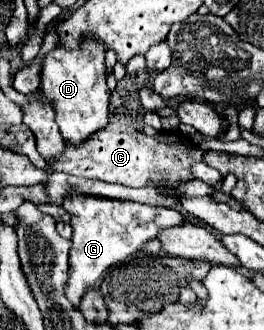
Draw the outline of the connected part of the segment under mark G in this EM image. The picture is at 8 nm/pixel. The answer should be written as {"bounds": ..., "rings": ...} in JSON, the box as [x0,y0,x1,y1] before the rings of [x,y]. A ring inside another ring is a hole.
{"bounds":[62,191,186,305],"rings":[[[68,191],[62,207],[70,213],[70,225],[74,229],[70,249],[70,279],[66,283],[66,297],[74,305],[80,305],[82,295],[96,285],[96,281],[108,267],[126,261],[126,257],[140,251],[142,245],[154,239],[162,229],[176,227],[186,221],[184,215],[176,209],[152,207],[120,199],[104,199],[80,191]]]}

